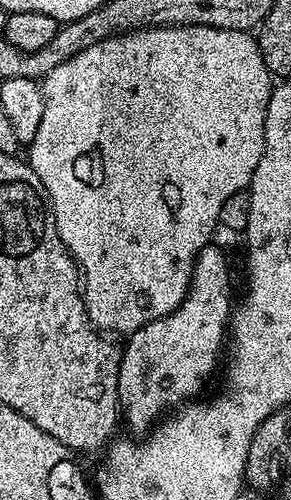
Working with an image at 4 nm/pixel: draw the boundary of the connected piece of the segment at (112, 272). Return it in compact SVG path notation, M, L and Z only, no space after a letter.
M149 26L146 30L132 30L128 34L116 34L113 38L107 38L98 44L90 44L90 48L70 56L70 60L58 64L58 68L50 71L42 80L42 89L44 92L42 124L38 124L38 136L34 136L34 140L27 147L27 161L30 163L32 171L38 176L38 180L42 180L44 191L48 193L48 202L52 206L52 215L58 228L58 236L62 240L62 244L66 244L66 248L72 253L80 267L84 307L89 320L91 320L93 326L101 331L112 332L108 330L117 330L121 336L127 335L129 332L137 330L138 327L145 326L147 322L158 320L179 308L184 297L188 295L188 285L192 279L192 266L196 263L196 254L203 246L207 246L213 241L212 233L218 230L222 204L226 204L226 200L230 200L230 196L234 196L234 192L248 190L251 187L252 173L254 168L258 168L258 160L262 160L262 152L264 151L264 121L266 120L266 108L270 104L270 96L274 89L273 76L262 60L259 41L249 31L223 30L222 28L210 28L209 26Z

